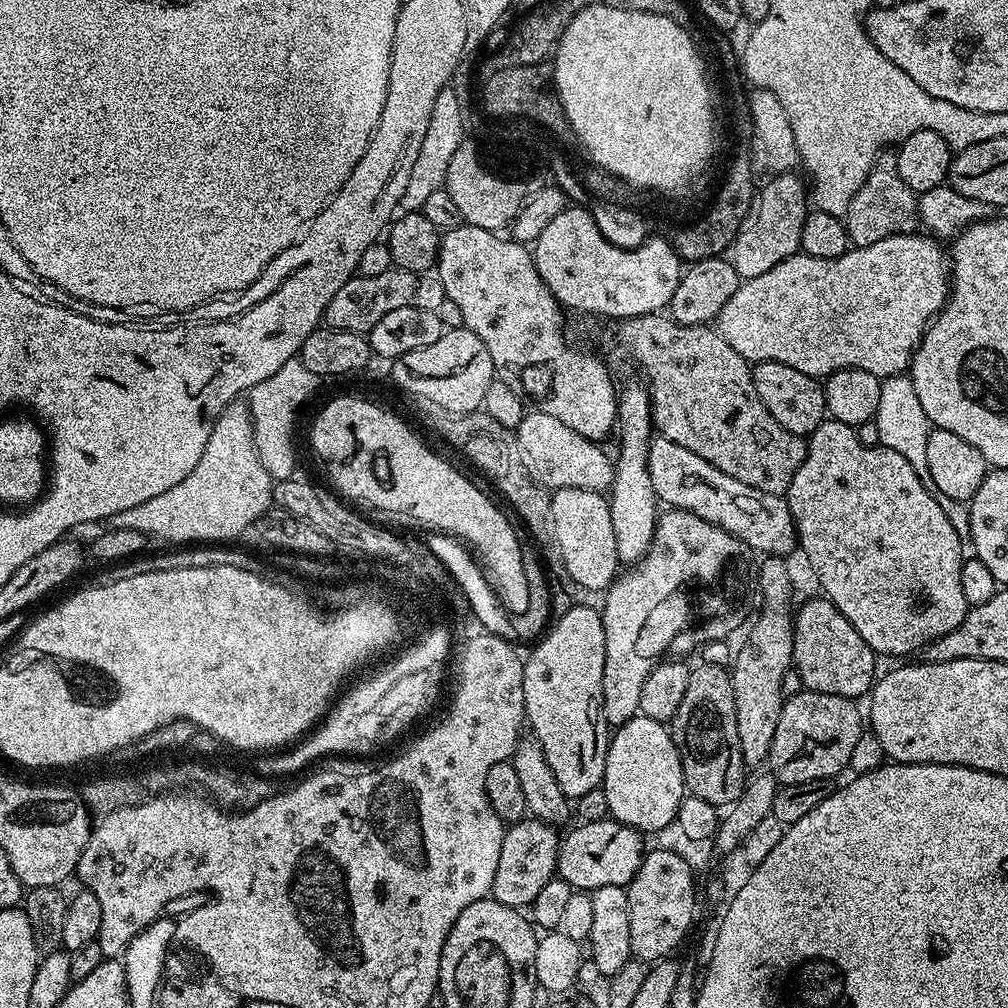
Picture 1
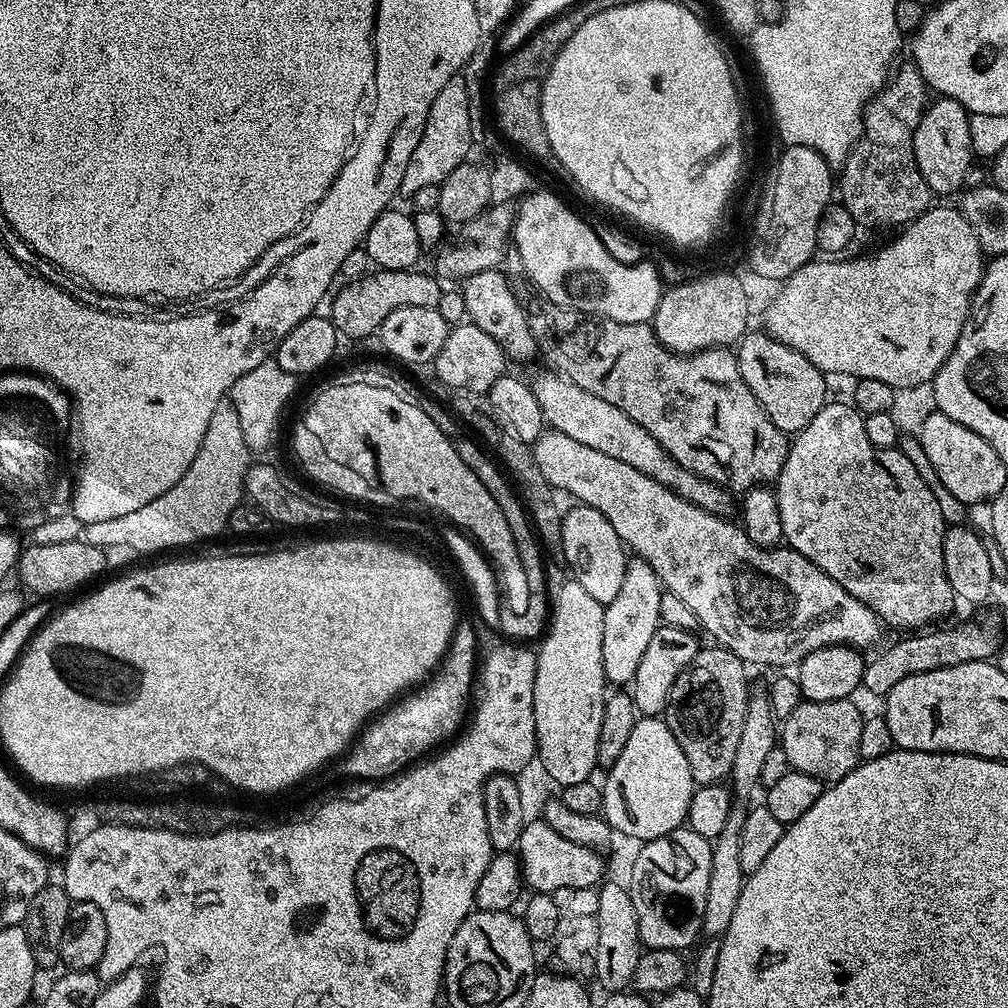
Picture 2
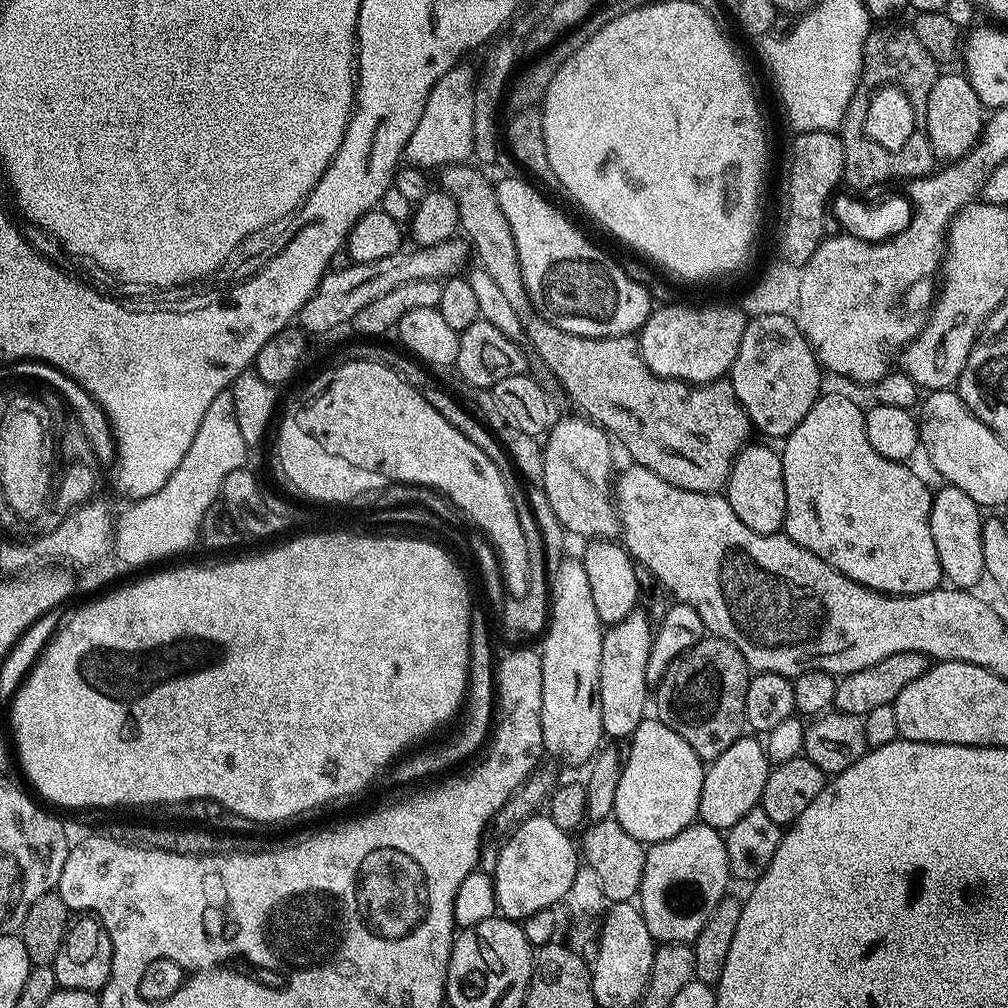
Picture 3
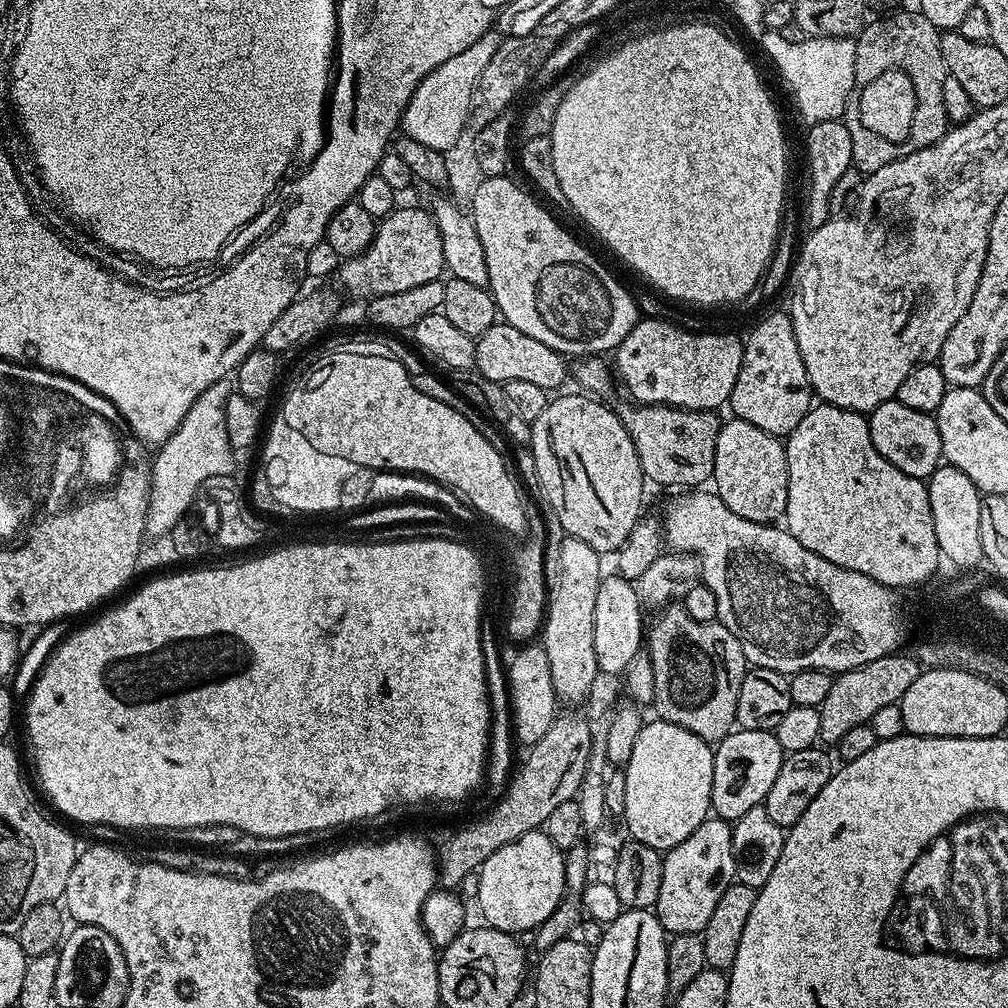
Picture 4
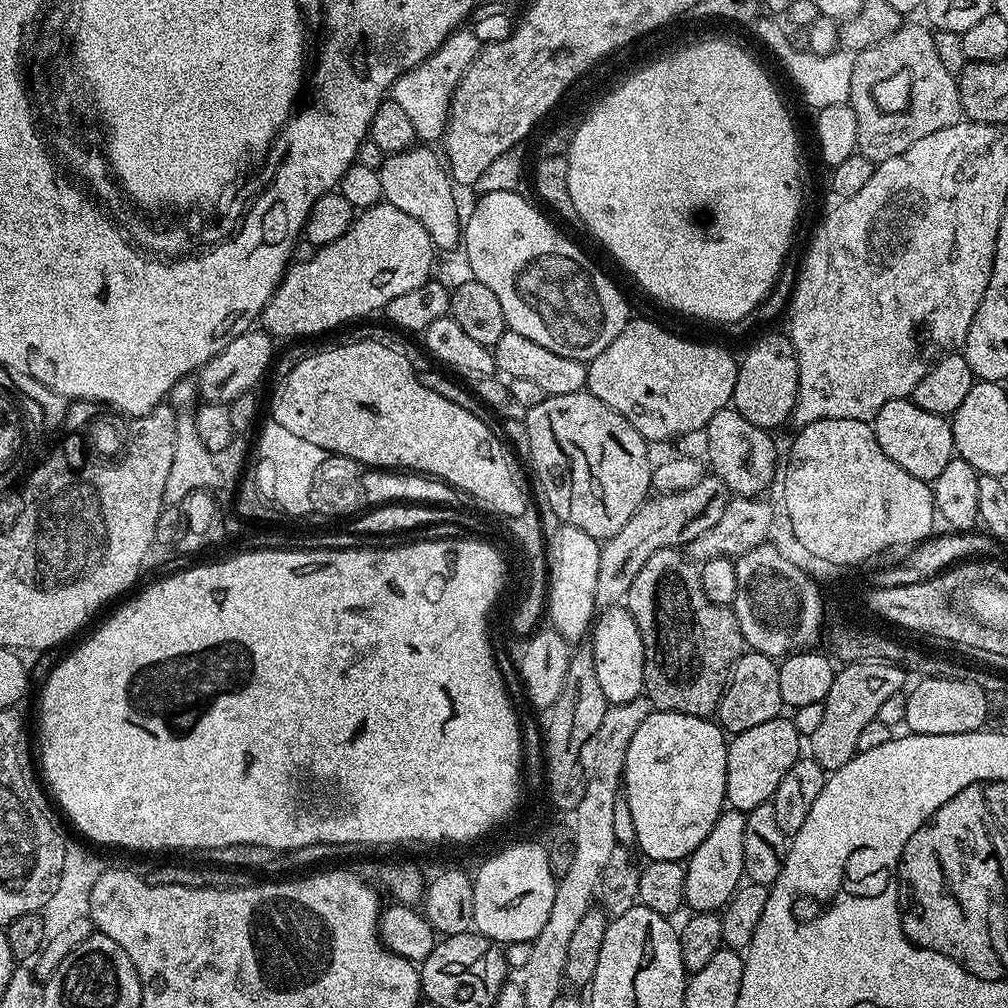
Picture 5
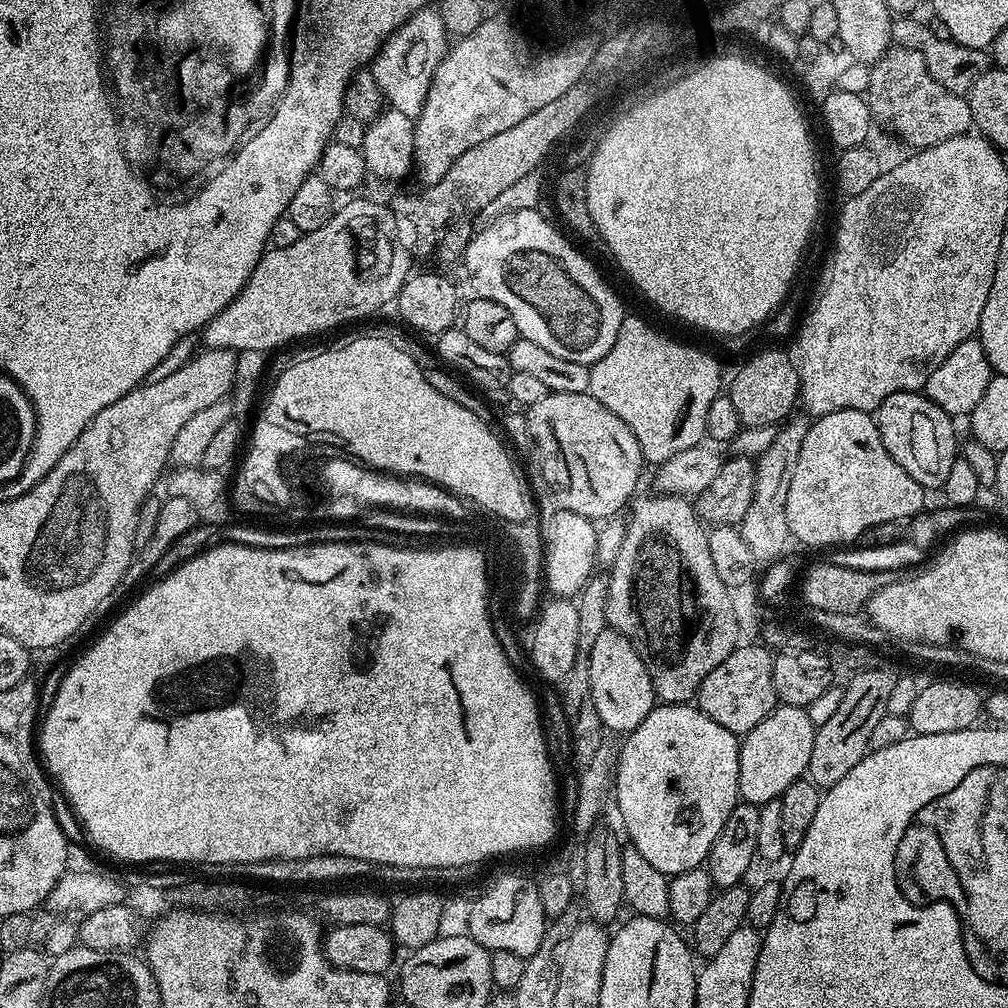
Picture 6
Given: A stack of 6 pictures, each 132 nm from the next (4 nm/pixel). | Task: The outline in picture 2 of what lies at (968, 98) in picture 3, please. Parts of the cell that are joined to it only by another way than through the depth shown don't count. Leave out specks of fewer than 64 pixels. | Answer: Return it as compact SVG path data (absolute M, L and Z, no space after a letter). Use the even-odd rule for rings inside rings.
M939 97L921 113L914 132L914 158L919 173L930 186L933 195L952 194L965 185L974 160L970 138L969 113L954 99Z

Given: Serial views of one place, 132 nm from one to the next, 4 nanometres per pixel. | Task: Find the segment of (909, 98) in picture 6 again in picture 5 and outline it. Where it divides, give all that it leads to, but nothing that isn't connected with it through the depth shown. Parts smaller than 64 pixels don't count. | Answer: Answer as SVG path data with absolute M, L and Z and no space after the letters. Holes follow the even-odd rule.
M905 23L894 34L890 34L890 38L855 53L847 103L854 110L854 118L858 118L857 149L875 165L881 164L886 158L894 158L894 154L902 154L902 150L914 146L918 138L926 138L926 134L934 134L934 130L946 130L946 126L954 126L962 120L957 77L942 66L934 48L933 33L921 24ZM902 70L908 72L912 83L908 108L900 113L884 112L872 97L874 86Z

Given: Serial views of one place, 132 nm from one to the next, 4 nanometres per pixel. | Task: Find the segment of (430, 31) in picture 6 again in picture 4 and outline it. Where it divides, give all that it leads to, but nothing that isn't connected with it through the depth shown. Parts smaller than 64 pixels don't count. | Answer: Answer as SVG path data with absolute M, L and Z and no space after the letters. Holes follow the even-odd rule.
M484 30L477 36L480 37L470 39L470 47L462 50L462 54L454 54L454 58L442 62L442 66L430 70L421 78L404 111L403 135L414 142L422 142L422 146L430 146L430 150L444 153L469 127L468 118L470 122L474 112L472 95L476 83L482 70L486 70L486 62L498 54L502 43L502 36L496 30Z

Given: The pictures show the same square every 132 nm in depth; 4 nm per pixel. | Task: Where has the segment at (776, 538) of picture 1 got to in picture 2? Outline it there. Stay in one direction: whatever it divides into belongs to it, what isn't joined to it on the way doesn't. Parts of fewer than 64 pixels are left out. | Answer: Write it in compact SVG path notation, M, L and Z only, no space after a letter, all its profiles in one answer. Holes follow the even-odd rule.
M542 368L534 378L531 377L530 383L534 396L542 407L545 423L553 431L567 434L574 442L633 466L648 477L654 478L659 484L676 491L680 497L686 498L700 509L716 515L728 514L731 495L721 485L711 483L708 479L686 470L680 463L674 462L672 456L648 430L634 422L629 415L623 414L618 407L590 394L550 368Z

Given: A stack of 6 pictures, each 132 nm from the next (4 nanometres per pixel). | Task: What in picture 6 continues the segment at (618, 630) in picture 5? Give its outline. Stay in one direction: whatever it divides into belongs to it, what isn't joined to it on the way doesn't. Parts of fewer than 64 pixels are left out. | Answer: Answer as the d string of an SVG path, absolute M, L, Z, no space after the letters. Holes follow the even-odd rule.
M607 627L595 639L593 648L586 655L594 707L603 727L609 733L627 734L635 730L657 707L656 691L644 660L639 652L620 632Z

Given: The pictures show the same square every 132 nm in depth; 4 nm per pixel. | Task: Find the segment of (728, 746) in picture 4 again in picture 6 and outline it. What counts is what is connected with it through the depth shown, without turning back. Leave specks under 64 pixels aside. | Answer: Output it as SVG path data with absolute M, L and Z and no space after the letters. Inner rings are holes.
M789 704L778 706L754 730L750 730L740 740L740 753L738 754L738 790L740 800L745 804L762 805L771 800L780 799L780 795L795 780L801 779L807 773L810 762L810 750L814 750L815 726L810 722L807 708L795 708Z

